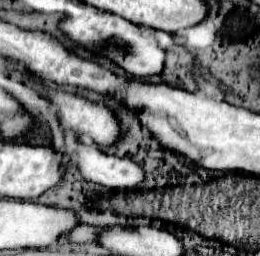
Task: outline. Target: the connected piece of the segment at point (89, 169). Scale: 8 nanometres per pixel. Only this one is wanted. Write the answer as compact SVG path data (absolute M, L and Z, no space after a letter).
M78 142L76 156L82 176L108 190L134 190L146 180L146 172L140 164L128 158L108 156L90 144Z

